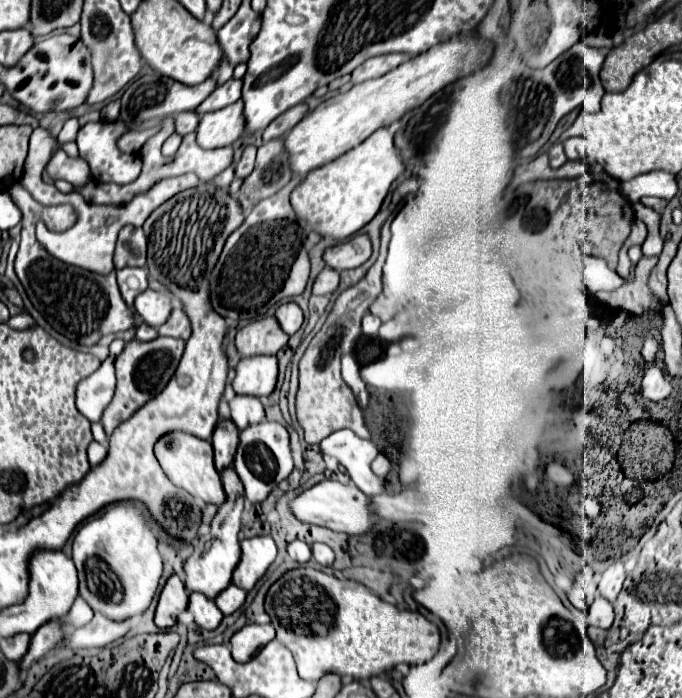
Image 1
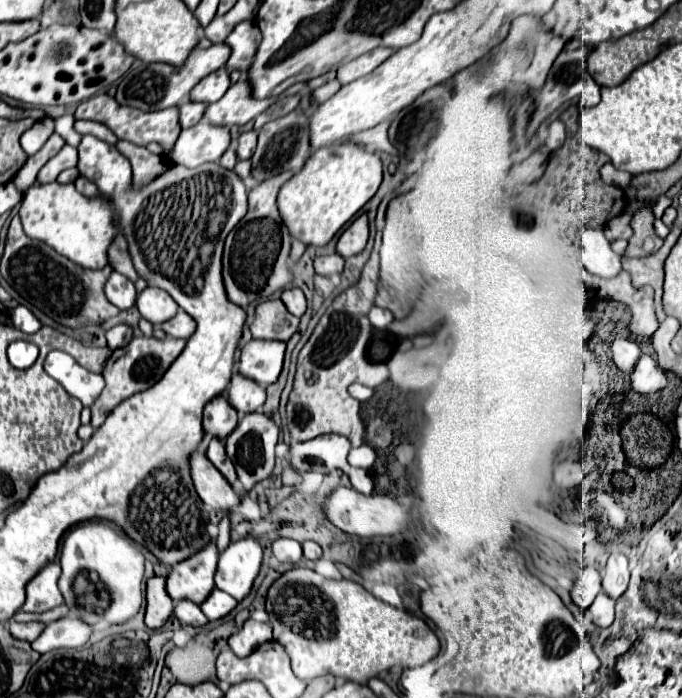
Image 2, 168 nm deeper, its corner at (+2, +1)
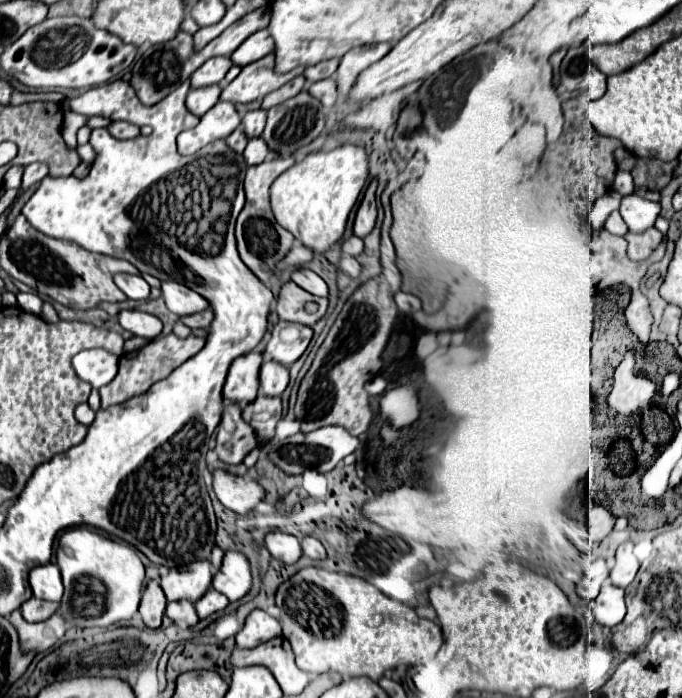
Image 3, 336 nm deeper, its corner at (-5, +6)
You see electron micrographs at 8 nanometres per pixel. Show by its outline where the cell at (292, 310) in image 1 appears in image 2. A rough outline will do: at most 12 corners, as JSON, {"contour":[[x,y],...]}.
{"contour":[[284,289],[282,301],[292,315],[302,317],[308,307],[302,289]]}

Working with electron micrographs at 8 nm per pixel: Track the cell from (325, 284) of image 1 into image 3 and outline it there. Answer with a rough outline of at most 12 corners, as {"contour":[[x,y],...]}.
{"contour":[[351,236],[341,244],[341,252],[359,256],[363,240]]}

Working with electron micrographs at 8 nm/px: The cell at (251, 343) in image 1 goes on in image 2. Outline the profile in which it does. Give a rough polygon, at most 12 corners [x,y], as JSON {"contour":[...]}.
{"contour":[[282,299],[256,307],[254,339],[288,341],[300,325]]}

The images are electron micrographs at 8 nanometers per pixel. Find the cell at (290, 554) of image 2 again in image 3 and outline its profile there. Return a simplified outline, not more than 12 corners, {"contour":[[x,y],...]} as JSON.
{"contour":[[269,532],[265,546],[273,558],[295,564],[303,554],[301,540]]}

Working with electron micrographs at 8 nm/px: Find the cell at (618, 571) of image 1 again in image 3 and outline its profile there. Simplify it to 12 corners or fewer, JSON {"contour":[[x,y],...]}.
{"contour":[[631,542],[617,548],[611,582],[627,588],[639,570]]}

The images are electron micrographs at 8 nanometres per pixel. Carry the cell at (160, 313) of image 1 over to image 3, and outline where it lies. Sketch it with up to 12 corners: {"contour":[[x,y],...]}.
{"contour":[[173,280],[161,282],[161,298],[177,316],[209,306],[205,298]]}

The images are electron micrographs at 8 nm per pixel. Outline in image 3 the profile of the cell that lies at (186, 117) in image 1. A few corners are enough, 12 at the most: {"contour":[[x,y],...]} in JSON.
{"contour":[[221,88],[189,90],[187,108],[203,116],[219,102]]}

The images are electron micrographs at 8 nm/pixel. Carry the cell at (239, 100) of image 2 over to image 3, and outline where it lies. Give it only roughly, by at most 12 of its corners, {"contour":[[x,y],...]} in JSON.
{"contour":[[273,54],[247,64],[221,100],[249,104],[301,76],[273,74]]}

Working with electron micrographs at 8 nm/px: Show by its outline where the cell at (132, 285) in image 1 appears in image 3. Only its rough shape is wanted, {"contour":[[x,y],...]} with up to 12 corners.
{"contour":[[117,274],[115,284],[131,300],[147,300],[141,276]]}

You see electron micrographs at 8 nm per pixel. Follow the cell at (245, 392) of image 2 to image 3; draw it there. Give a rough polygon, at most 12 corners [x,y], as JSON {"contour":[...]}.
{"contour":[[277,362],[259,368],[259,394],[281,396],[289,368]]}

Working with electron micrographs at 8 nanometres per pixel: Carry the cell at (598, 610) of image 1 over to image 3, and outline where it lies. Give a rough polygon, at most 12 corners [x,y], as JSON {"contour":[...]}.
{"contour":[[605,584],[591,602],[595,620],[615,626],[625,616],[625,592]]}

